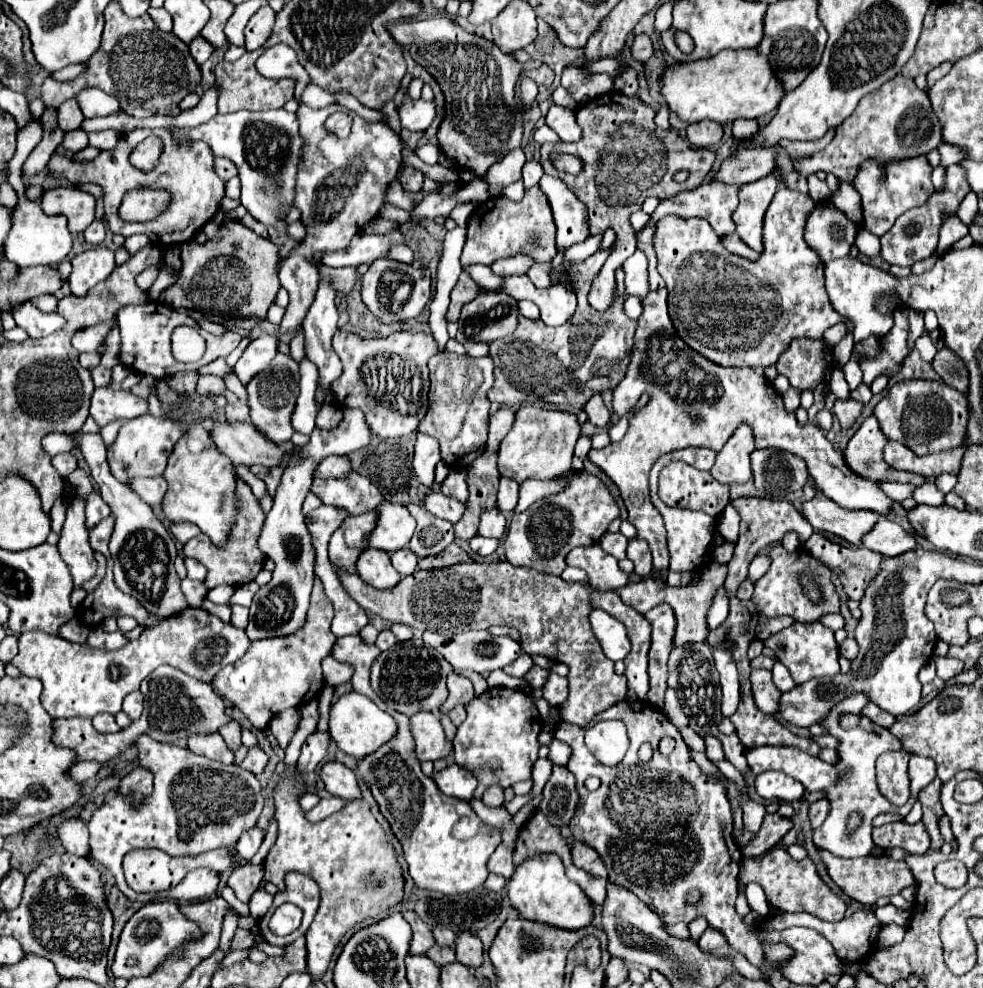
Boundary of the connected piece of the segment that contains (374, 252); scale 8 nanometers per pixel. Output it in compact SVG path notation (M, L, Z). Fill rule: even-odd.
M399 229L383 233L383 235L369 235L369 233L357 233L349 247L339 251L325 251L321 257L321 263L329 267L357 267L361 263L373 263L375 259L383 257L391 245L405 243Z

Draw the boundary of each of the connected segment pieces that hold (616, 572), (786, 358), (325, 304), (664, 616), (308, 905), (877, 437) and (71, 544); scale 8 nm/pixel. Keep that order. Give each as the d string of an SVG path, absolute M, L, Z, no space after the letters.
M599 543L573 549L567 557L567 565L575 565L587 571L589 583L603 591L627 585L631 581L629 575L621 571L619 561L609 553L605 553Z
M797 339L777 361L777 371L789 379L791 387L799 391L815 389L821 385L823 369L825 361L821 341Z
M327 281L319 283L319 291L315 295L315 301L313 301L301 327L303 327L303 335L305 335L305 355L311 363L315 363L315 367L319 371L317 387L321 387L323 391L329 391L331 383L341 375L343 365L331 347L331 337L337 331L337 307L335 307L335 291L331 289L331 285Z
M657 605L645 613L645 619L651 623L651 649L649 649L649 677L651 689L645 697L657 709L663 709L663 695L667 689L667 659L671 653L675 635L675 613L669 605Z
M291 871L286 874L284 882L287 889L285 889L283 893L277 893L277 895L275 895L273 905L271 905L271 909L267 911L267 915L259 921L259 927L261 927L261 931L267 927L269 917L273 915L273 911L275 911L279 905L283 905L283 903L295 903L295 905L303 911L303 923L301 923L301 927L299 927L293 935L281 939L283 945L289 945L289 943L293 943L299 935L305 935L305 933L307 933L307 929L309 929L309 925L311 925L311 921L313 921L313 917L315 917L315 913L317 913L317 909L319 909L321 893L319 893L319 885L317 885L309 875L301 875L301 873Z
M871 415L861 423L859 431L847 443L843 459L853 473L871 481L899 481L899 483L913 483L917 487L923 485L925 483L923 475L897 471L885 463L883 459L885 445L887 437L879 429L877 419Z
M73 497L69 501L67 519L57 545L63 561L71 569L75 587L81 587L87 579L95 575L97 561L89 545L89 535L85 527L85 501L81 497Z

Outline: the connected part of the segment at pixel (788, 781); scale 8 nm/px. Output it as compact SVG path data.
M765 771L757 775L755 789L767 801L787 801L787 803L801 799L805 793L799 781L781 771Z

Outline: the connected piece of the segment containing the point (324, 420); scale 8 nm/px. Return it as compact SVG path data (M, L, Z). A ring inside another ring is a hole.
M323 405L323 409L327 409L327 411L319 411L317 413L317 427L319 429L335 429L339 423L341 423L341 417L343 417L343 413L341 413L341 409L339 407L327 407L327 405ZM325 425L325 427L323 427Z

